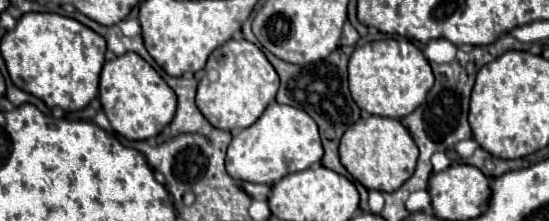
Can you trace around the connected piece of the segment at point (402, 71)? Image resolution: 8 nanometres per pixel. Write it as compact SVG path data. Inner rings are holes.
M384 39L354 49L348 63L348 85L352 99L362 111L402 119L426 99L430 87L434 85L434 75L422 51L410 41Z

